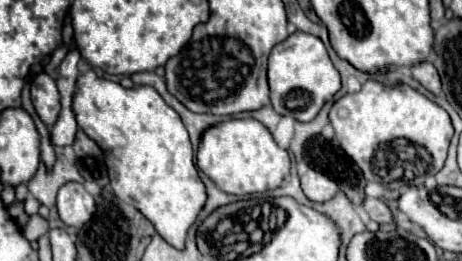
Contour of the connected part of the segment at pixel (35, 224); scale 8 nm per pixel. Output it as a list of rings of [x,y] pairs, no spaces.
[[[30,215],[28,223],[22,227],[23,235],[26,235],[30,241],[36,241],[38,237],[48,233],[48,219],[44,219],[42,215]]]

